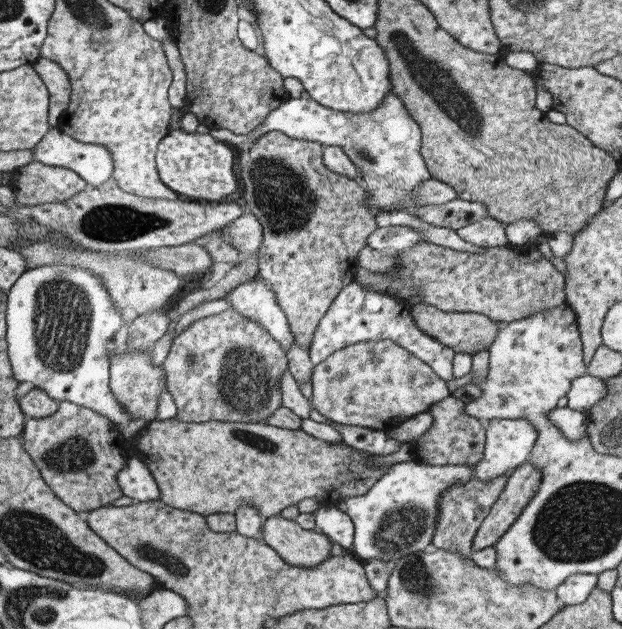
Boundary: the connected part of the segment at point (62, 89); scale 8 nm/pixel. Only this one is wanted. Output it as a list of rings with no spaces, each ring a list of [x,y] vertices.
[[[40,56],[32,65],[47,88],[49,94],[47,121],[50,127],[54,127],[69,103],[70,85],[67,76],[56,63]]]

